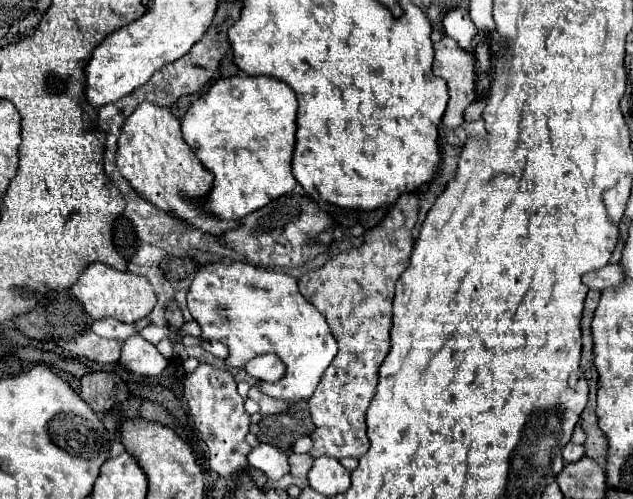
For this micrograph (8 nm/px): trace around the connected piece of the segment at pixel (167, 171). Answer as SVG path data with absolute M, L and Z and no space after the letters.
M140 103L138 109L124 121L120 137L118 137L118 151L116 151L116 165L120 173L130 181L130 185L154 203L158 209L186 219L192 227L202 229L210 235L220 235L226 229L238 227L236 221L222 221L214 219L212 215L202 213L198 201L206 195L212 187L214 175L202 167L190 145L182 139L180 119L172 115L168 107L158 107L154 103Z

